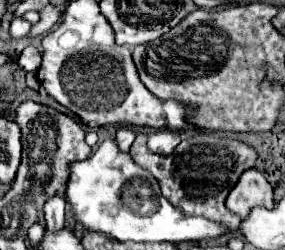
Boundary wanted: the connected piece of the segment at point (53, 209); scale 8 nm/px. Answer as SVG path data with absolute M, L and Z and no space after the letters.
M52 195L46 199L44 215L46 215L48 229L56 231L56 229L64 227L64 207L66 207L66 201L62 195Z

